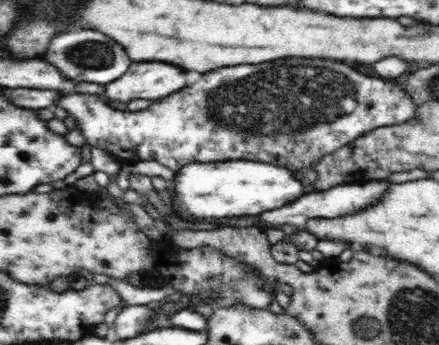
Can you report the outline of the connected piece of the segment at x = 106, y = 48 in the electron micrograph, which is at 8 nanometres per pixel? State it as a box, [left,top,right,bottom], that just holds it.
[41,28,132,85]

